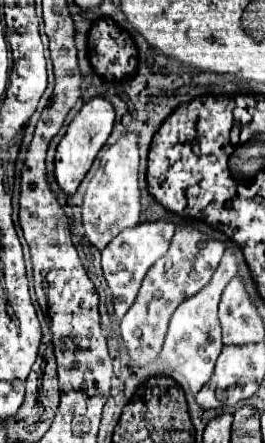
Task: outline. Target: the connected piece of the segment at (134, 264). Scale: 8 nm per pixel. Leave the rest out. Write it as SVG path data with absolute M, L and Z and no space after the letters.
M157 219L157 221L143 221L137 227L131 227L127 231L121 231L103 251L101 251L101 265L103 265L103 275L107 279L109 289L113 291L115 297L115 317L121 321L123 315L129 311L133 305L141 281L147 275L149 267L167 253L171 237L173 237L175 225L171 219Z

